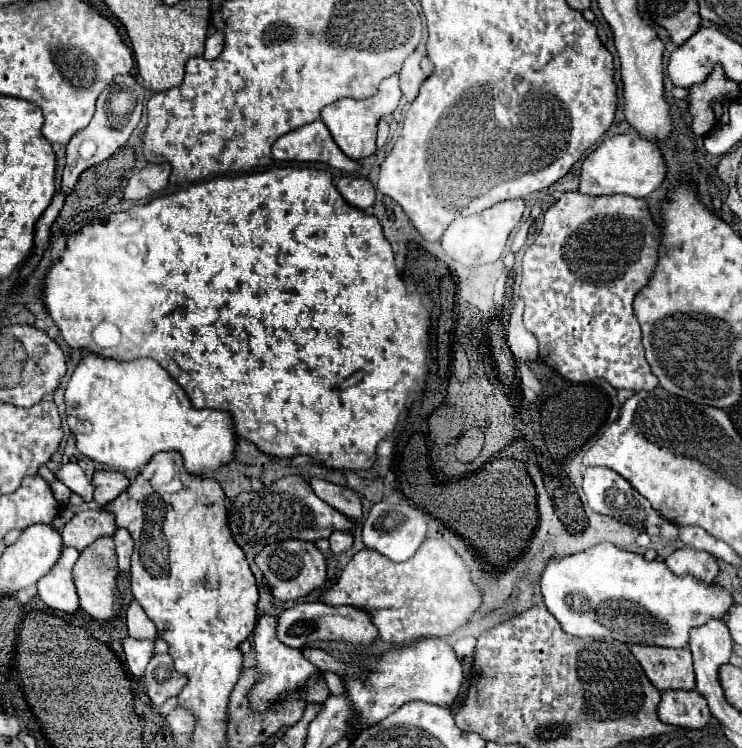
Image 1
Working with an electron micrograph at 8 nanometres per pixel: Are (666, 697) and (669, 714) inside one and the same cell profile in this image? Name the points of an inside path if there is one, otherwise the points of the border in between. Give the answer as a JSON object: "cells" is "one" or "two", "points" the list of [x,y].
{"cells":"one","points":[[668,706]]}

